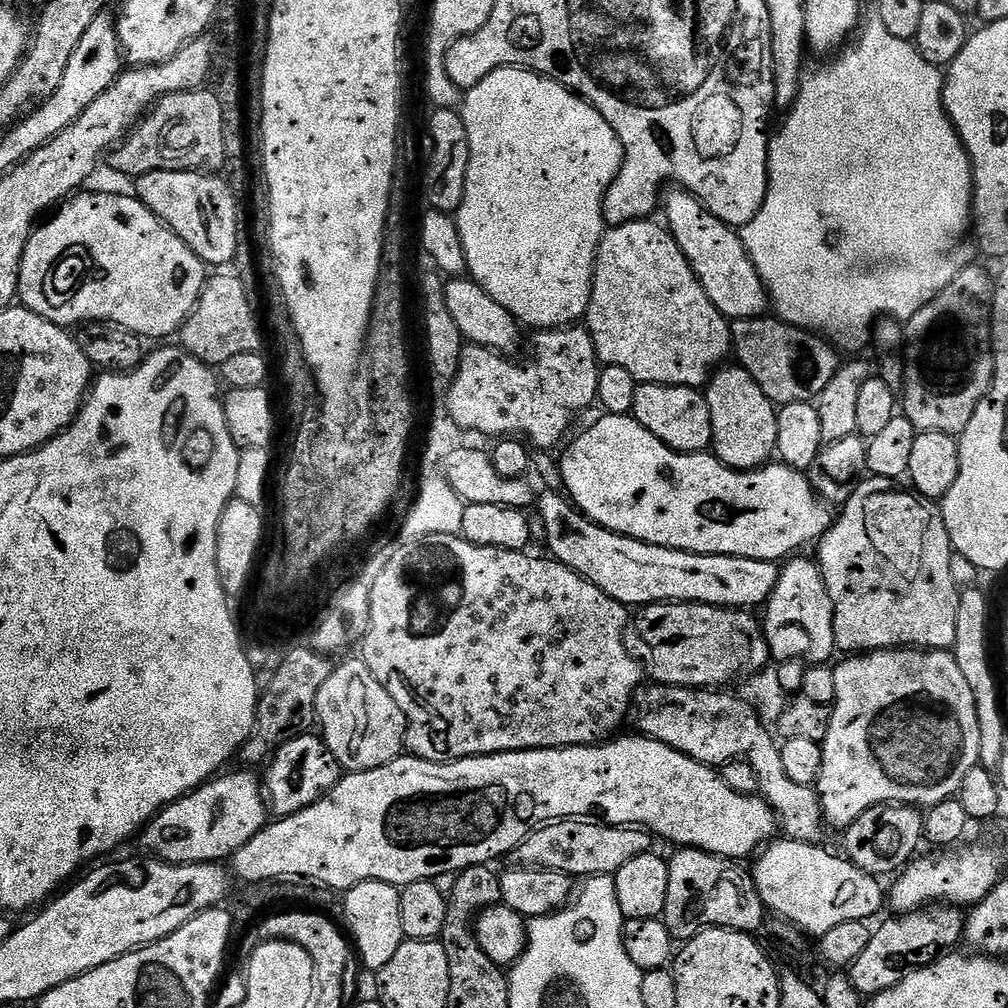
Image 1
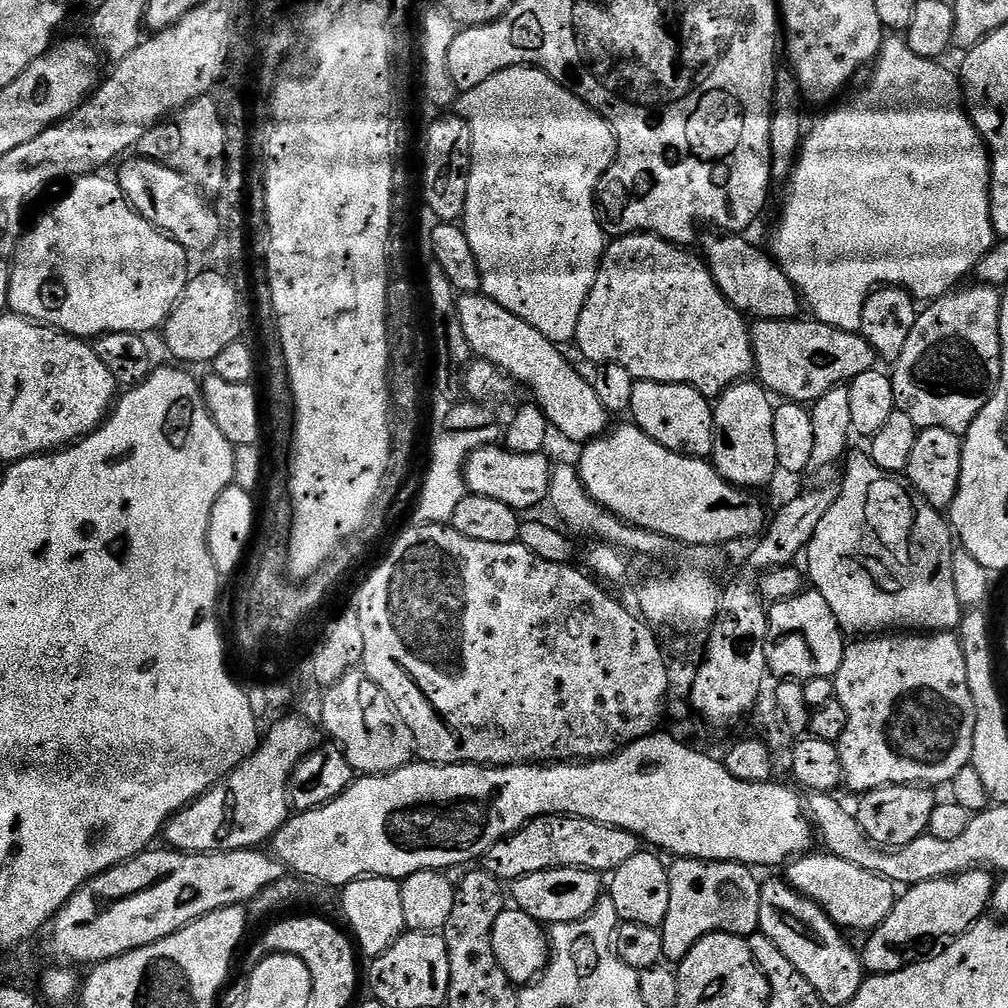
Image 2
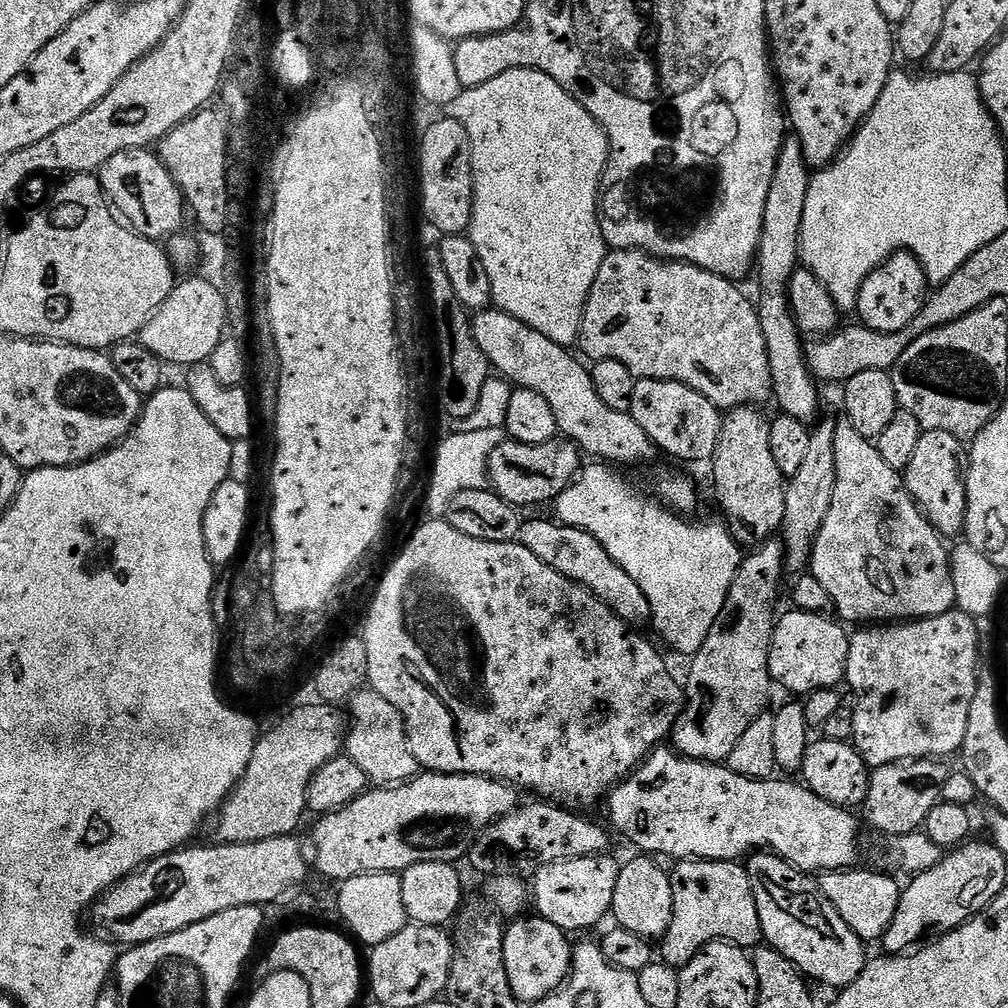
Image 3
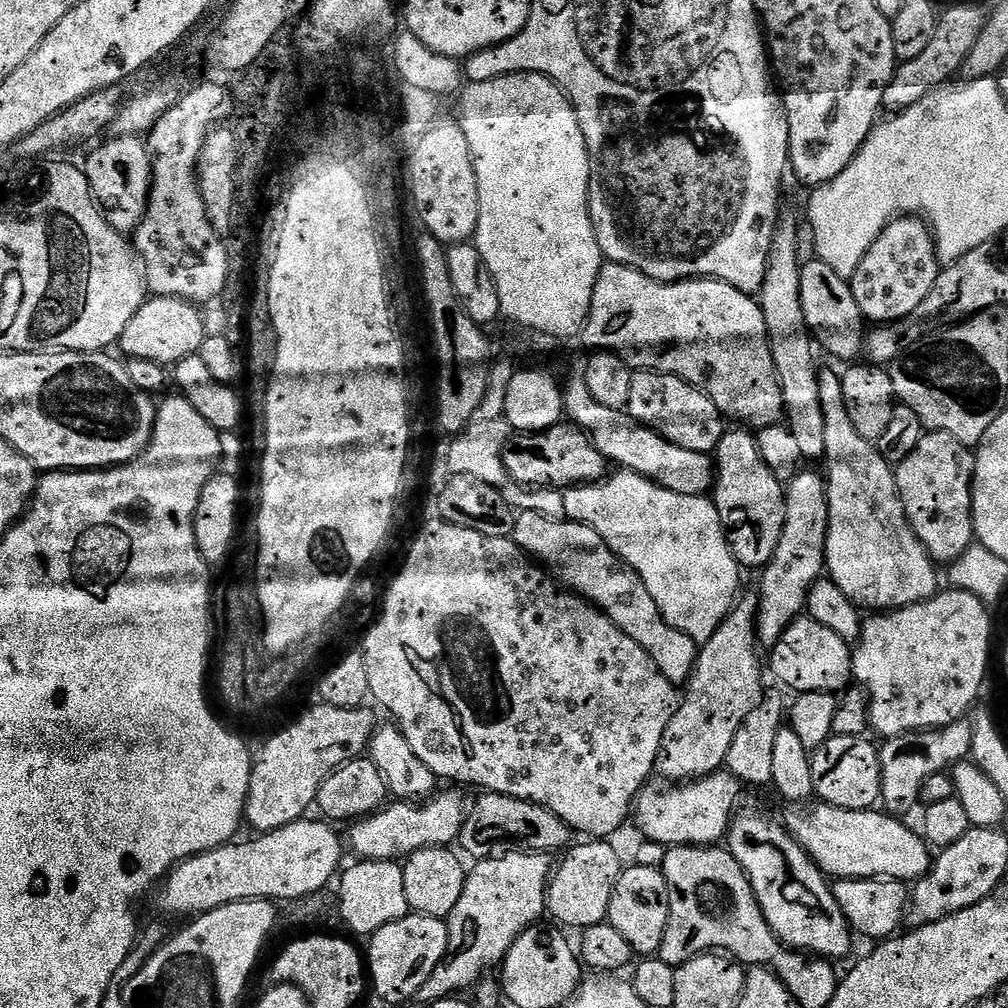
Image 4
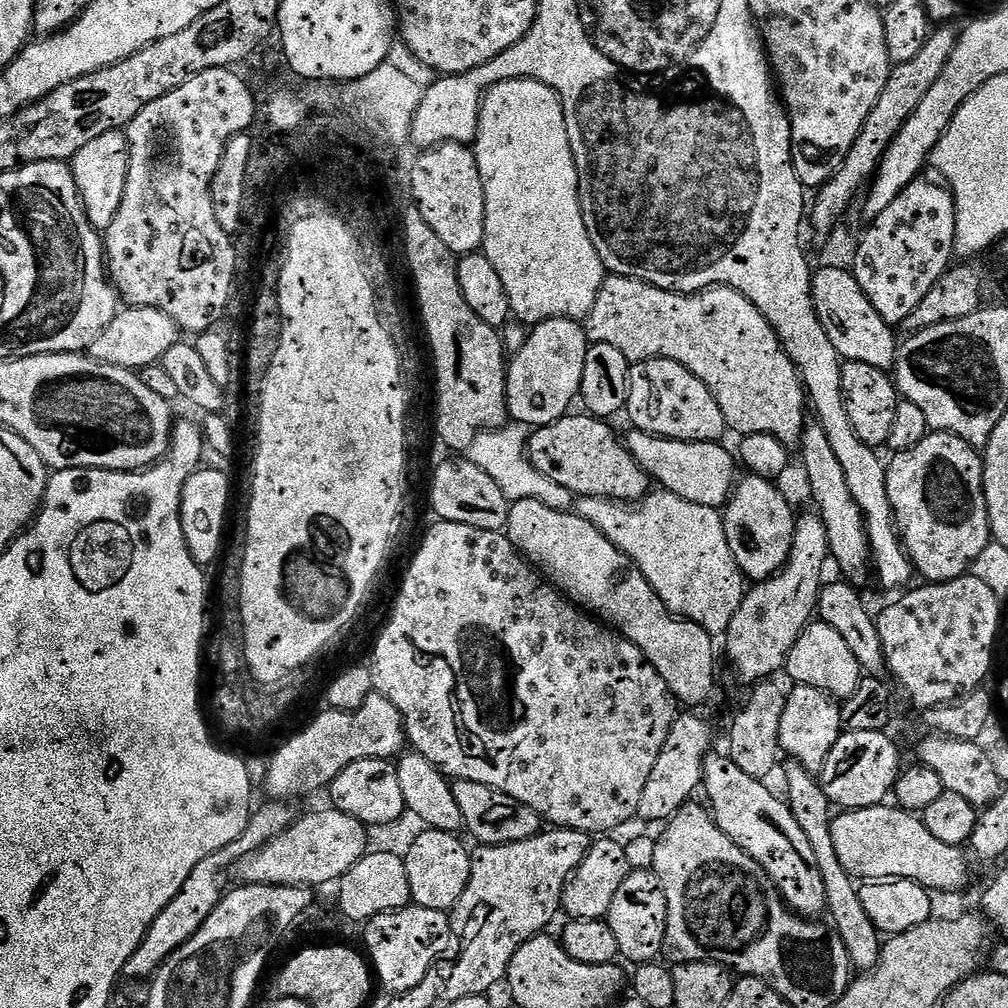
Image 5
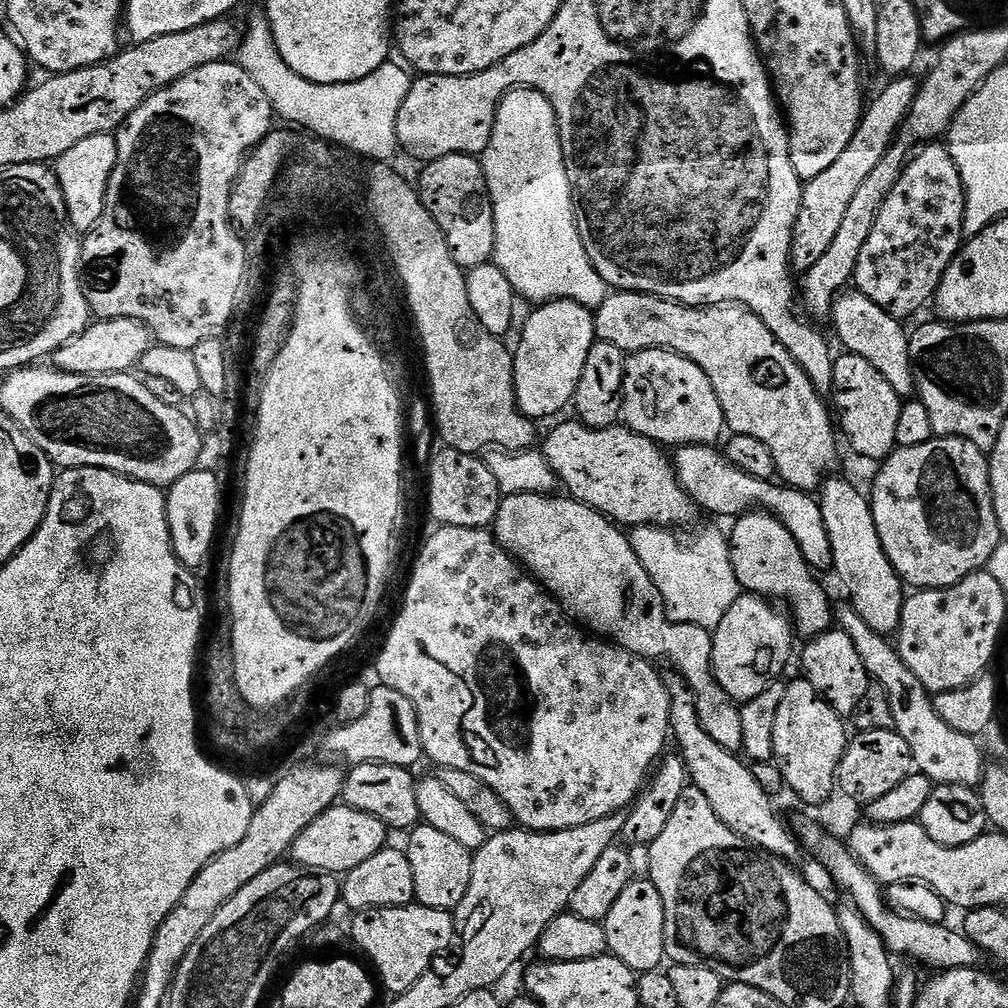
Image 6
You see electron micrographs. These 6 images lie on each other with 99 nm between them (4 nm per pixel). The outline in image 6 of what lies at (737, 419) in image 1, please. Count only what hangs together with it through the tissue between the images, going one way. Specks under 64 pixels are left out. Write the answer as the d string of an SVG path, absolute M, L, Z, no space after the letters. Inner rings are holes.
M749 510L733 524L736 525L730 531L732 565L741 589L776 602L785 600L789 604L787 607L795 631L799 635L801 632L804 638L820 636L829 631L834 624L834 604L828 601L823 586L815 580L817 577L813 569L802 558L802 550L798 542L794 542L794 534L790 534L782 522L763 510Z

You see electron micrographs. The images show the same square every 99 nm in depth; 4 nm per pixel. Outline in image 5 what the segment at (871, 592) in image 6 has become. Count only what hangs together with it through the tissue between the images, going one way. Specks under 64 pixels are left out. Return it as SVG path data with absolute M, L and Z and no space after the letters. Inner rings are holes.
M817 422L804 425L798 445L800 460L804 463L804 472L808 475L808 488L812 491L815 511L826 526L826 538L831 559L836 560L845 581L853 586L864 586L868 576L870 580L870 561L872 547L868 545L868 528L864 525L864 516L860 512L858 502L854 502L854 494L850 494L850 486L846 486L846 473L843 472L838 458L830 446L830 438L826 438L826 430Z

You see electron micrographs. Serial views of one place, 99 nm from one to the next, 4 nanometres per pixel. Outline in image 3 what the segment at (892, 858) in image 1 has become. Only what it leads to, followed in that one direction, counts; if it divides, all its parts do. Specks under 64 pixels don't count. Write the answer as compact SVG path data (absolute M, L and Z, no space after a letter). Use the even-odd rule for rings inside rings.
M939 759L917 760L915 762L901 762L898 764L887 764L875 769L868 777L868 793L862 805L862 812L868 815L868 824L878 831L884 832L885 837L905 836L911 832L919 832L926 822L926 814L934 810L936 804L942 800L942 786L946 786L946 778L949 769L943 768Z

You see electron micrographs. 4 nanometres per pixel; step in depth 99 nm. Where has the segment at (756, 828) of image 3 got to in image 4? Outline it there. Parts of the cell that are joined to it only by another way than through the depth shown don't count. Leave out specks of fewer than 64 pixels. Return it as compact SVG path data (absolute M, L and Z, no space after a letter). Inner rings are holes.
M727 770L714 772L703 780L684 782L679 786L649 782L636 795L634 824L636 820L646 839L653 840L656 844L664 844L663 846L716 846L727 837L737 811L735 808L740 800L740 791L740 781ZM823 802L815 806L817 808L789 807L782 823L825 876L842 880L887 878L915 882L931 868L934 856L929 845L919 831L911 832L900 821L903 819L884 810L851 812Z

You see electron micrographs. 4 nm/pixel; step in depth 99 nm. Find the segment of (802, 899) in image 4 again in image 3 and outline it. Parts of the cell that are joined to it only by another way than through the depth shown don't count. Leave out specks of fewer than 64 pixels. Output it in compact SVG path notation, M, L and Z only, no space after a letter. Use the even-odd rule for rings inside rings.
M757 850L747 857L746 871L750 878L750 886L754 890L754 902L758 906L758 922L760 923L760 931L763 939L766 941L767 947L781 952L794 967L796 967L809 981L817 980L820 984L825 984L828 988L836 988L842 990L846 986L850 986L858 978L858 974L862 974L866 963L866 955L864 956L865 941L858 938L858 934L854 934L854 930L850 930L850 926L846 926L846 922L842 922L842 914L838 914L838 910L834 910L834 906L820 892L820 885L811 875L805 874L788 861L782 859L771 850Z

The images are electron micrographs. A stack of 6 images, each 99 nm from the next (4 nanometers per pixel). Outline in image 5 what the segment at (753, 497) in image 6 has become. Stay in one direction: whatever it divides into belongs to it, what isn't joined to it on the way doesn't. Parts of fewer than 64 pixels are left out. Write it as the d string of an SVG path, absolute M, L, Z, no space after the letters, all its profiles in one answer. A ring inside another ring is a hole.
M639 430L629 431L629 436L626 436L626 443L628 445L629 454L636 459L638 462L638 466L642 466L642 470L648 473L649 477L653 481L656 480L661 489L666 492L673 492L675 496L678 498L686 498L686 502L695 502L698 506L710 506L711 508L720 510L723 509L724 505L727 504L729 496L732 494L733 488L736 487L738 483L738 475L736 476L736 468L738 469L738 460L735 455L732 456L727 452L723 447L725 446L723 443L717 442L715 440L711 440L710 442L698 442L697 440L668 440L664 436L652 436L649 432L641 432Z

